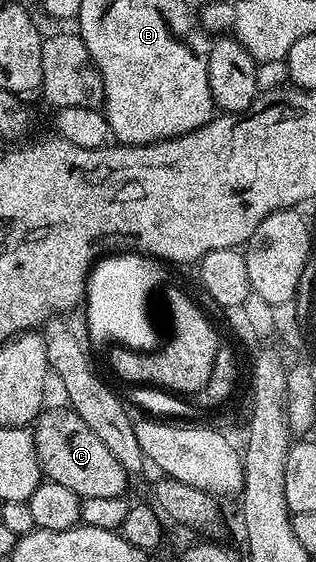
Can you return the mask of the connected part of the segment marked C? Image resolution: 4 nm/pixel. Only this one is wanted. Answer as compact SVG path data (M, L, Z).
M71 407L64 409L45 408L34 422L32 438L38 451L40 472L54 483L62 483L62 487L70 487L82 499L110 499L125 496L129 491L129 473L110 455L110 450Z

